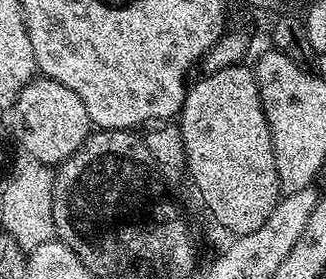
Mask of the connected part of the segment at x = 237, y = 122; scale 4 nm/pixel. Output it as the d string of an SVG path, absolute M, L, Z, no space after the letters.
M239 65L220 72L203 74L198 84L191 86L180 112L180 126L186 150L185 170L190 171L210 215L230 235L250 234L264 225L280 198L276 157L272 149L272 133L264 117L260 89L249 66Z

